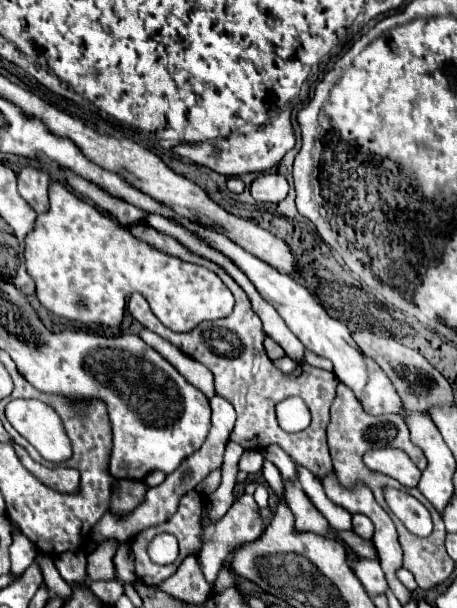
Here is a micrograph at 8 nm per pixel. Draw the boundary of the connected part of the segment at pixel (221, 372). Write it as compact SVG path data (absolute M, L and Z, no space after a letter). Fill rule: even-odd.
M226 274L226 286L230 288L230 292L236 298L236 306L234 306L232 314L226 318L214 320L214 322L202 322L194 330L184 332L184 334L176 334L176 332L168 330L152 314L152 310L142 294L130 296L128 310L144 328L166 338L176 348L180 348L184 354L188 354L190 358L196 358L198 362L202 362L204 366L208 366L212 370L216 394L230 400L238 414L230 440L240 444L244 450L262 450L268 444L278 444L292 456L292 460L296 464L306 466L314 476L318 476L318 478L328 476L328 472L332 472L332 460L330 460L328 446L326 446L326 426L330 422L330 404L336 396L336 384L338 384L334 372L314 368L306 362L298 364L296 370L290 374L280 372L264 352L264 346L262 346L264 330L262 330L260 318L256 316L256 312L252 312L252 304L248 300L246 292L228 274ZM290 396L300 396L312 414L310 426L296 434L284 432L280 428L280 424L276 420L276 410L274 410L274 406L278 402L282 402L284 398L290 398Z

